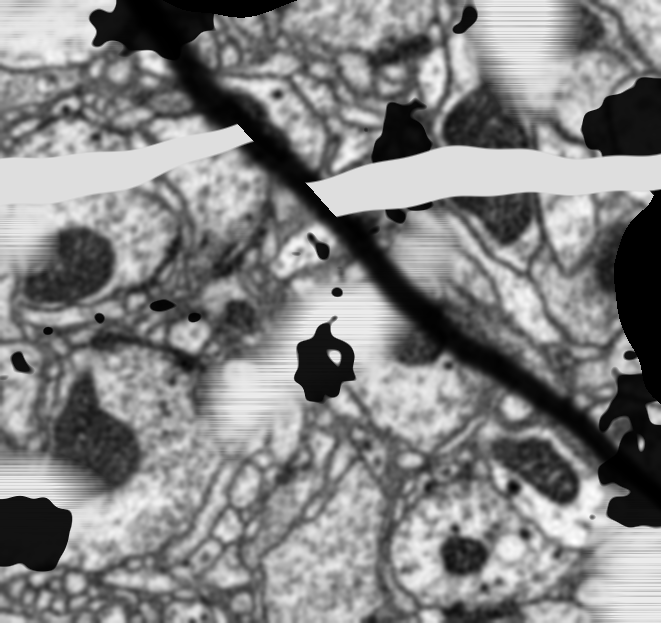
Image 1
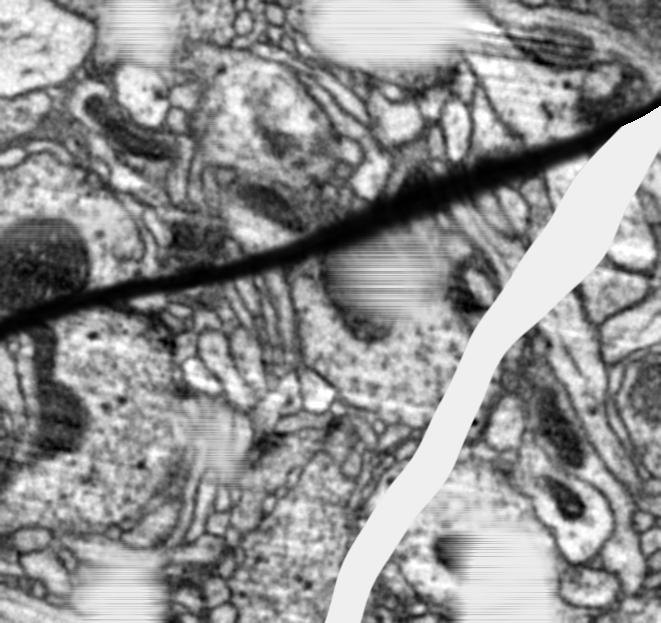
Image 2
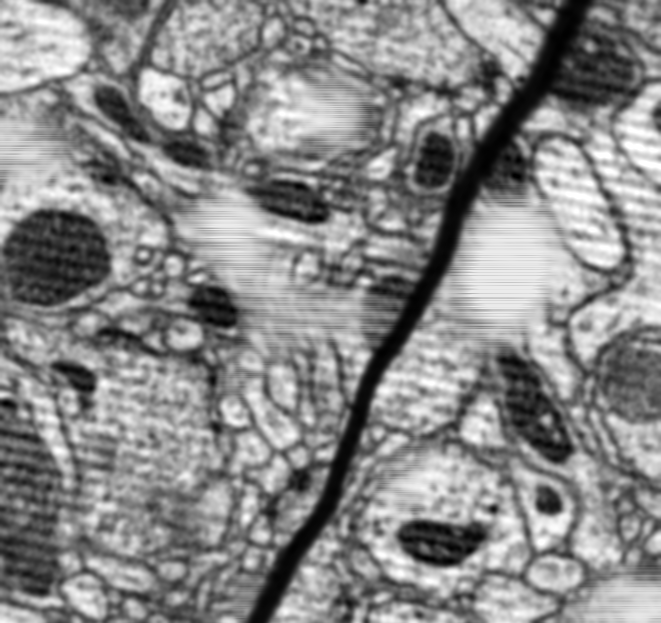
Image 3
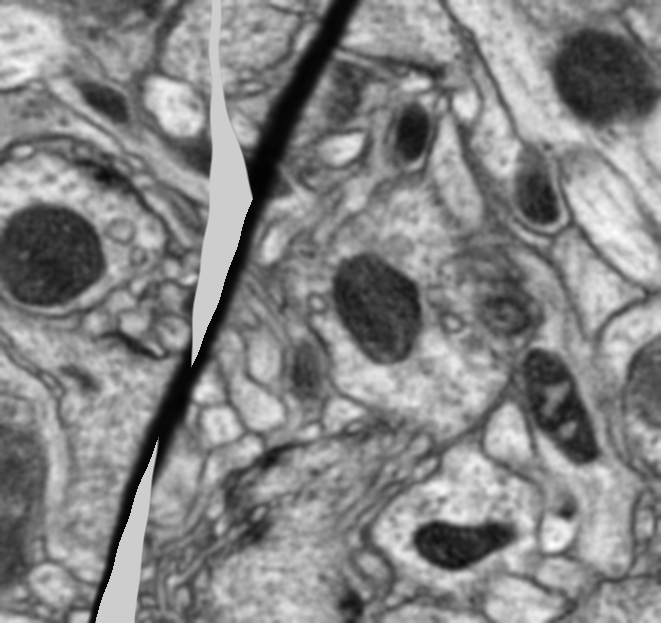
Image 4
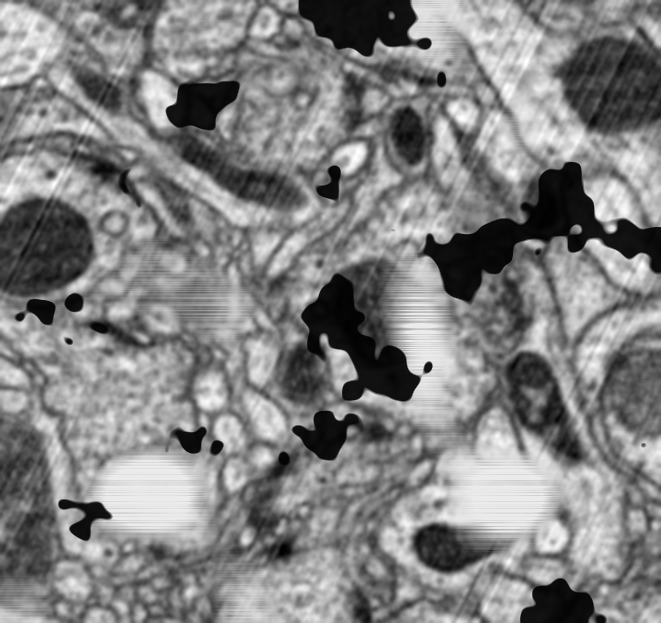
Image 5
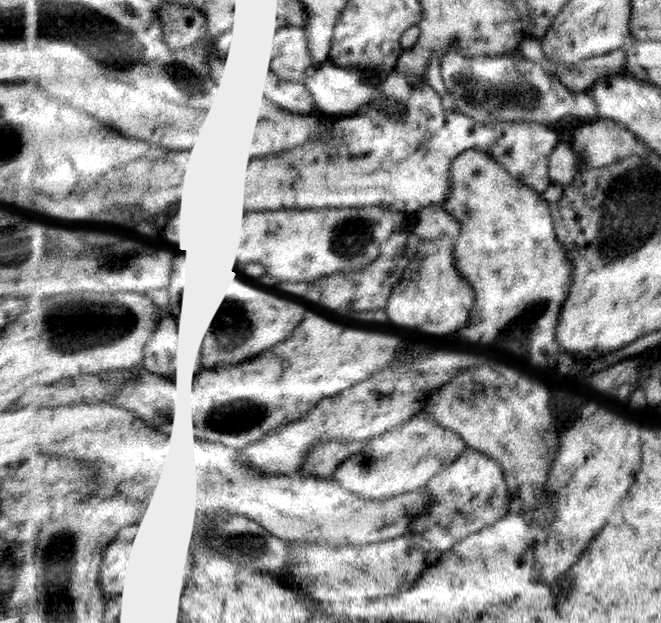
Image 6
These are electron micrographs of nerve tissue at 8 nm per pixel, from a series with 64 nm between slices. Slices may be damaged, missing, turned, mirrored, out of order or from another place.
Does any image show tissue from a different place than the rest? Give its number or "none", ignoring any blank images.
6

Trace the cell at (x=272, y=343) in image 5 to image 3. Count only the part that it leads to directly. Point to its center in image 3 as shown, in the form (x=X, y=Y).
(x=282, y=380)

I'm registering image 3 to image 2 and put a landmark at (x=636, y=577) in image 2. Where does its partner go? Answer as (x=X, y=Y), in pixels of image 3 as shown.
(x=609, y=565)

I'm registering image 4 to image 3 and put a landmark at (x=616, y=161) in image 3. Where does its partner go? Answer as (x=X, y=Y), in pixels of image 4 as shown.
(x=638, y=170)

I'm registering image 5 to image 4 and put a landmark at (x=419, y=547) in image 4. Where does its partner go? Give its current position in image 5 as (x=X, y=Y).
(x=418, y=551)

